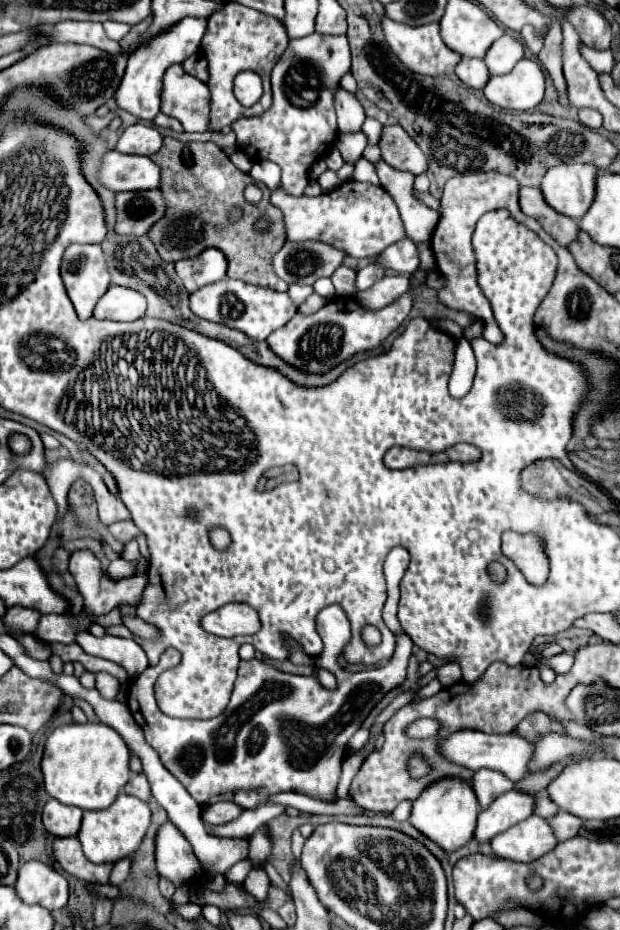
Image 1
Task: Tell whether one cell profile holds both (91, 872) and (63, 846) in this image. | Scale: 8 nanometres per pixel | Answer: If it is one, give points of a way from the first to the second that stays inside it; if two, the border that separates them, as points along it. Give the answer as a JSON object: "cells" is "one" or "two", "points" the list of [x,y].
{"cells":"one","points":[[68,867]]}

